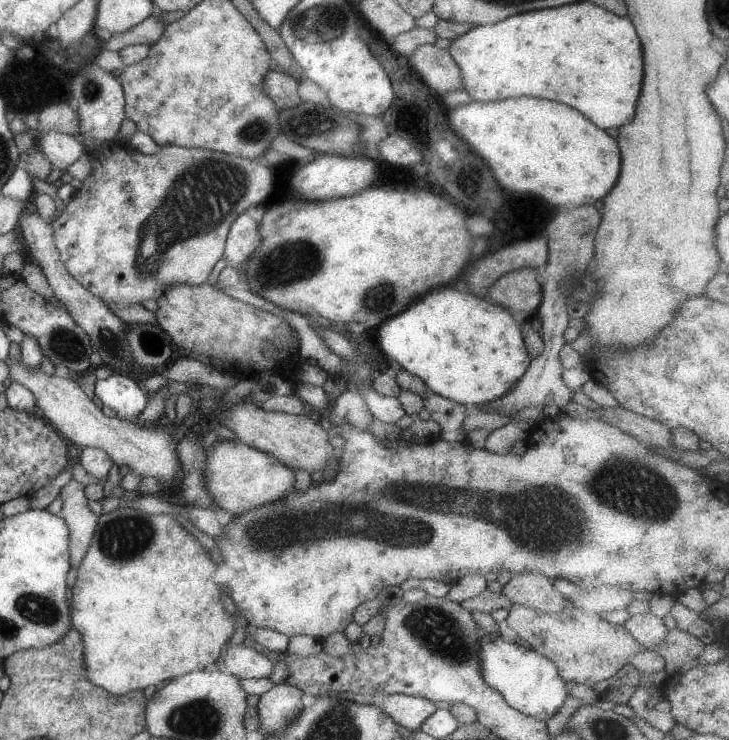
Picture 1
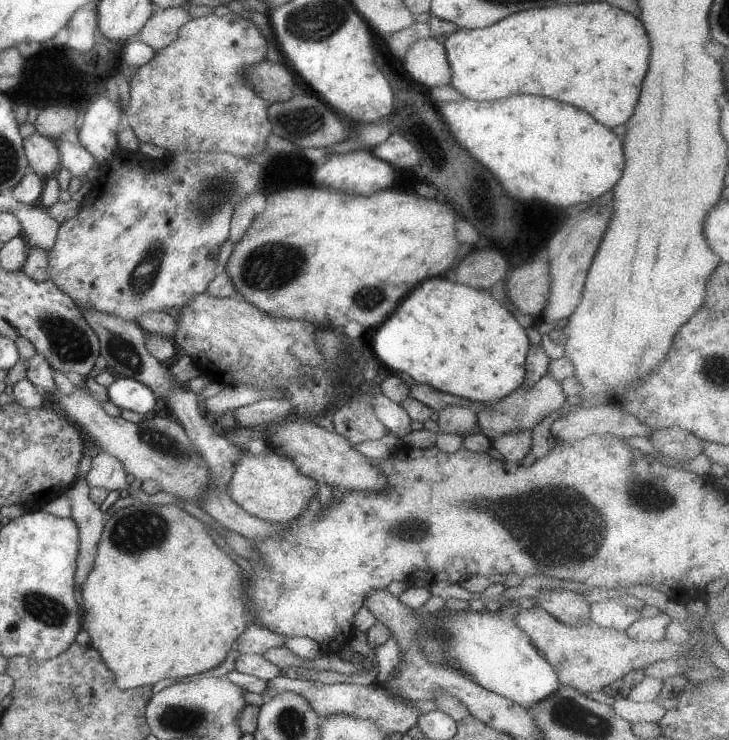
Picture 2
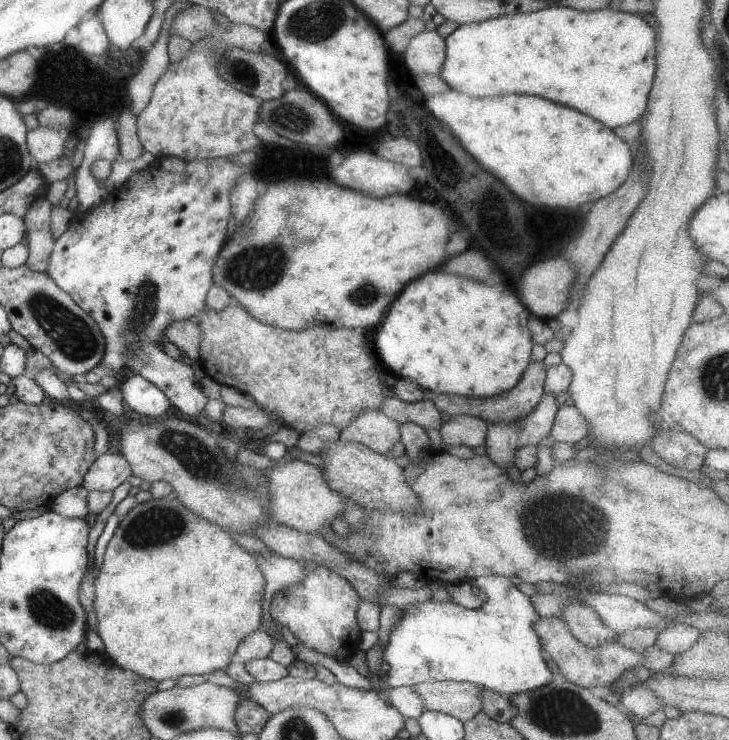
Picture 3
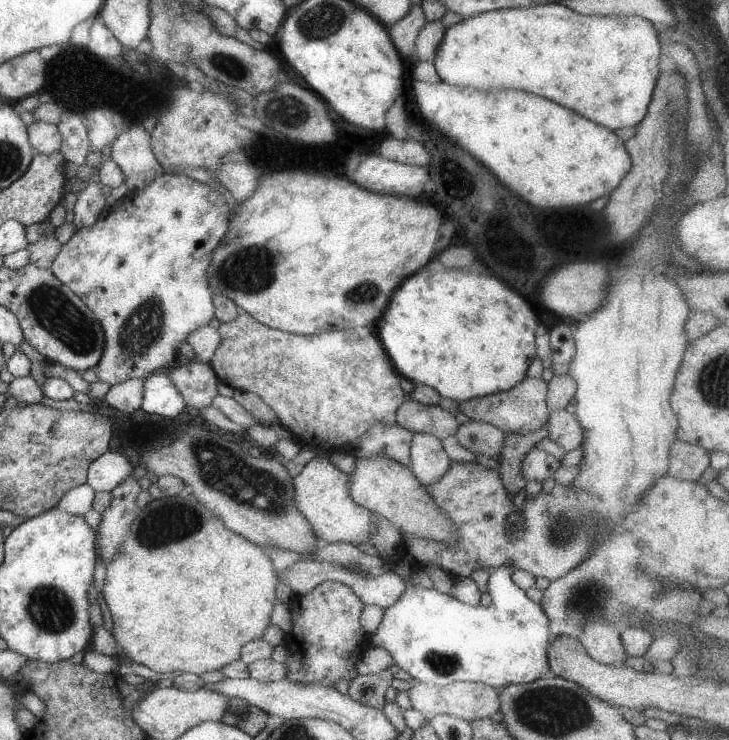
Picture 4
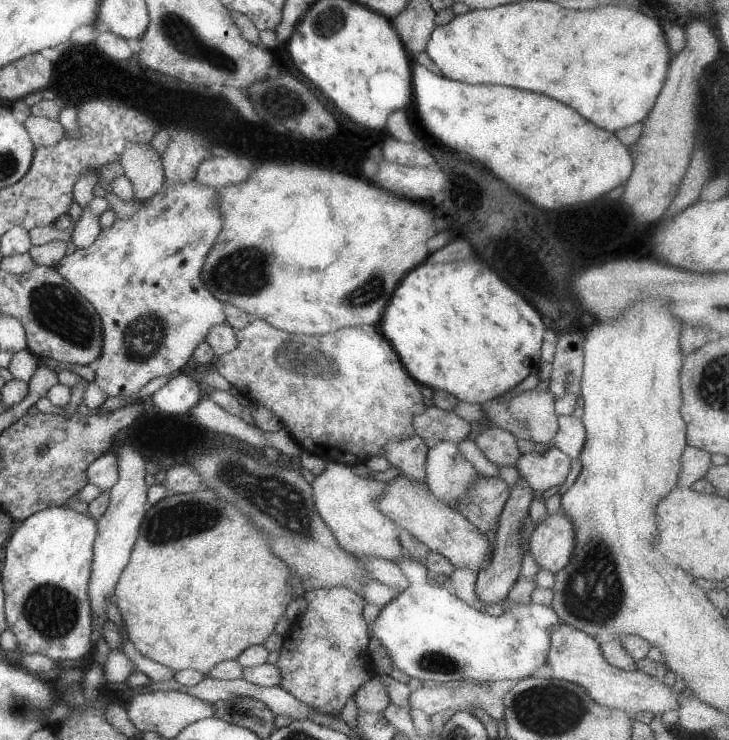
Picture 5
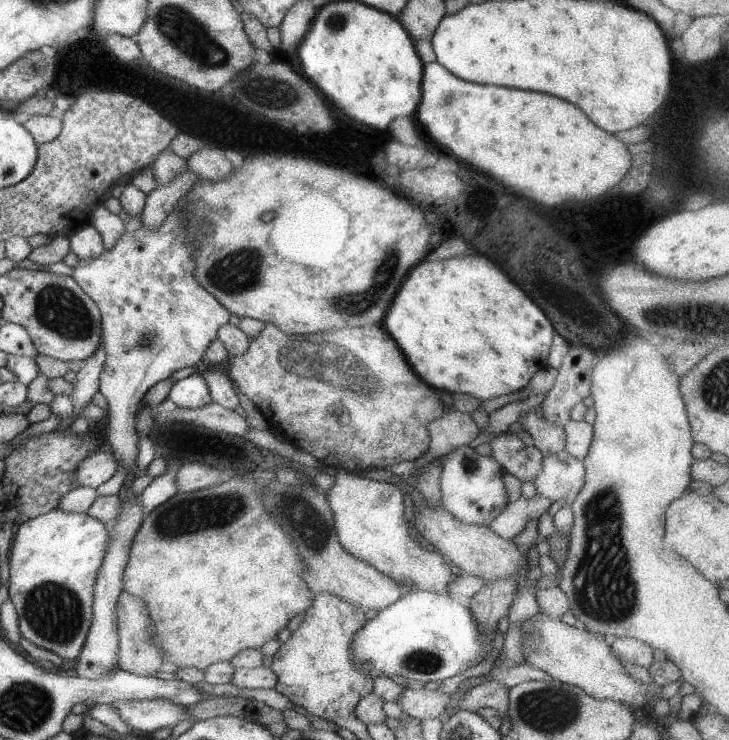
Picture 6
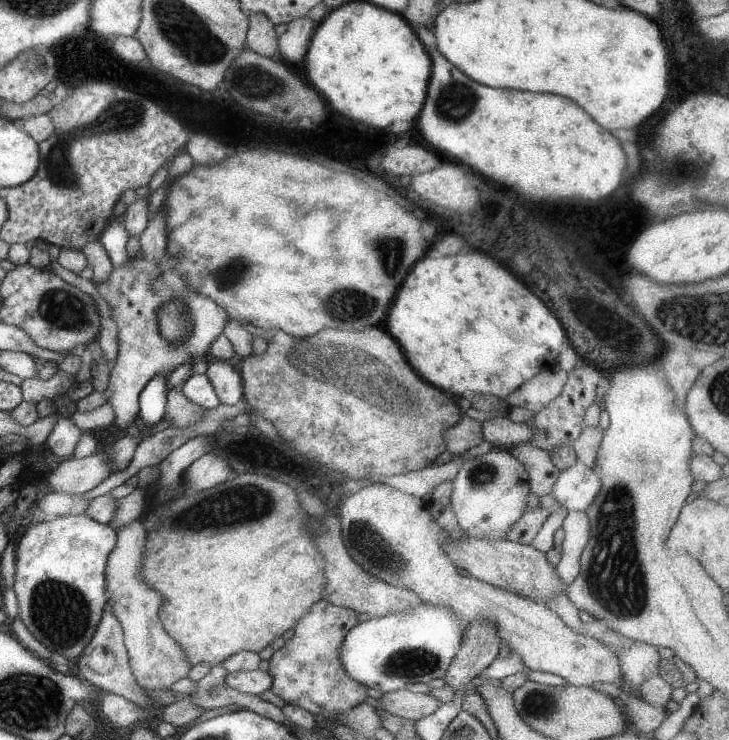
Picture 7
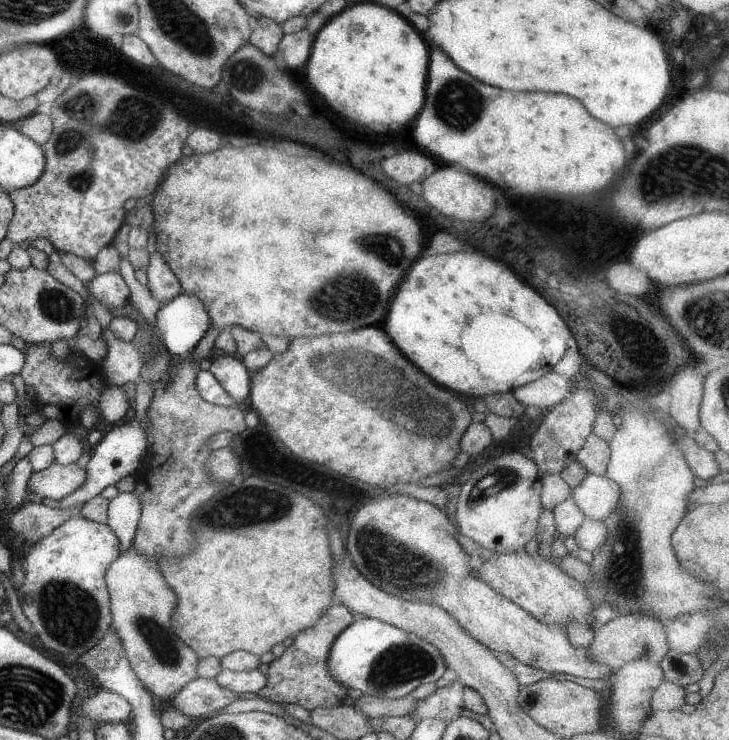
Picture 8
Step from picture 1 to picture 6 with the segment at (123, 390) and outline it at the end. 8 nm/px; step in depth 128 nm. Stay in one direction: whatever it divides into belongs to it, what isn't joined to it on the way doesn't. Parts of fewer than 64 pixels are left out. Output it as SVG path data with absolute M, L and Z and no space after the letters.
M196 373L176 381L166 398L176 406L186 409L201 408L212 403L206 380Z

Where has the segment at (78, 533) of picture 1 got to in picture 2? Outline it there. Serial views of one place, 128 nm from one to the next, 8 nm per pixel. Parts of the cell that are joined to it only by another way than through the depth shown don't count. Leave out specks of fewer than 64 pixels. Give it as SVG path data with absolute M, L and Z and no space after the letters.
M76 478L72 488L67 491L71 500L71 516L79 528L79 551L75 586L82 588L87 576L94 568L97 546L105 525L104 512L89 495L91 486L84 480Z

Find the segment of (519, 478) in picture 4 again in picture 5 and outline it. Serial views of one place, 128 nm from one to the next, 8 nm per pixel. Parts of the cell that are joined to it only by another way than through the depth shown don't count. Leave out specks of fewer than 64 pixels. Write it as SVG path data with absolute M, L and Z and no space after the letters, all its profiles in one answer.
M520 476L520 480L514 486L509 487L509 498L506 500L504 509L498 520L498 530L496 531L496 541L494 541L495 547L493 548L491 564L479 572L478 580L476 581L476 596L483 605L500 602L501 600L505 601L510 588L512 588L519 578L518 574L520 574L523 557L525 556L525 550L520 550L520 548L523 548L520 546L522 544L522 540L520 540L520 528L524 524L524 518L529 516L528 506L532 502L534 494L535 492L522 476Z

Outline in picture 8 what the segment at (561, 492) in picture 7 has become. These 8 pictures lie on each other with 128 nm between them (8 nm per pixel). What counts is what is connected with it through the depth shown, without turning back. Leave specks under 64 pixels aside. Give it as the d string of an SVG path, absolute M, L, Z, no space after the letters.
M586 473L581 479L582 482L572 488L570 497L587 517L605 521L619 508L619 484L606 476L592 473Z

